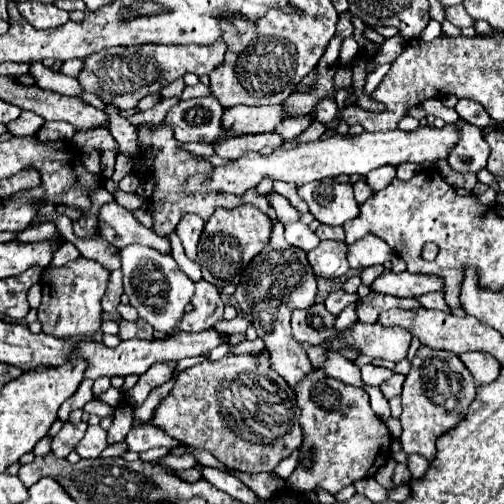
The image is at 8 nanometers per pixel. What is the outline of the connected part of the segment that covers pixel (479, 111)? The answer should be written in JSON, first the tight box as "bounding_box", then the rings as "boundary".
{"bounding_box":[456,98,492,128],"boundary":[[[462,98],[458,100],[456,104],[456,112],[460,114],[462,120],[468,120],[470,124],[478,126],[478,128],[484,128],[492,122],[492,118],[488,116],[488,112],[484,110],[482,104],[476,104],[474,100],[468,100],[468,98]]]}

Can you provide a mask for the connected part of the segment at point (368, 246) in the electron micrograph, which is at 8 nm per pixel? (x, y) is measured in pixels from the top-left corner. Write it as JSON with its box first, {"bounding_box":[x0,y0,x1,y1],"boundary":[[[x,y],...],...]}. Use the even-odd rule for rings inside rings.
{"bounding_box":[348,236,396,270],"boundary":[[[364,236],[362,240],[358,240],[348,248],[350,268],[358,268],[358,270],[374,264],[384,264],[394,256],[396,252],[392,252],[392,248],[378,236]]]}

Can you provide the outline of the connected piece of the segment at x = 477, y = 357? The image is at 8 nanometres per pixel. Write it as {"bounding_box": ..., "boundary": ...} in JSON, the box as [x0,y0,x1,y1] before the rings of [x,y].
{"bounding_box":[460,352,500,386],"boundary":[[[466,352],[466,354],[460,354],[460,360],[472,372],[476,386],[490,384],[500,374],[498,360],[494,356],[490,356],[490,354],[486,354],[486,352]]]}

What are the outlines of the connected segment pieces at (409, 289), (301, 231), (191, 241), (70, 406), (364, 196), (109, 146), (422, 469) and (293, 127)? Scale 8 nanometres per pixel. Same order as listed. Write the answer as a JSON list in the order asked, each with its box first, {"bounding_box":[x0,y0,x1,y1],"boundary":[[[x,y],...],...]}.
[{"bounding_box":[370,272,444,298],"boundary":[[[388,272],[382,274],[374,280],[374,284],[370,286],[374,292],[382,292],[382,294],[392,294],[392,296],[400,296],[400,298],[416,298],[428,292],[442,292],[444,290],[444,280],[440,280],[440,276],[428,276],[428,274],[410,274],[400,272]]]},{"bounding_box":[284,222,320,252],"boundary":[[[296,222],[296,224],[288,224],[286,226],[286,232],[284,232],[288,244],[304,250],[304,252],[310,252],[312,248],[316,248],[320,244],[318,236],[302,222]]]},{"bounding_box":[176,214,204,260],"boundary":[[[186,214],[178,226],[176,226],[176,234],[180,236],[182,240],[182,246],[186,250],[186,256],[190,260],[196,260],[196,248],[198,248],[198,240],[200,240],[200,234],[202,234],[202,228],[204,228],[204,222],[200,216],[196,214]]]},{"bounding_box":[58,380,94,420],"boundary":[[[84,380],[80,386],[78,386],[78,392],[74,392],[74,396],[70,396],[62,406],[60,406],[60,412],[58,412],[58,418],[60,420],[68,420],[68,414],[76,408],[84,408],[90,400],[94,400],[94,394],[92,394],[92,380]]]},{"bounding_box":[354,178,372,204],"boundary":[[[364,178],[354,184],[354,196],[356,196],[356,202],[358,202],[358,204],[362,204],[364,200],[368,200],[368,198],[372,196],[372,190],[368,188],[368,184],[366,184]]]},{"bounding_box":[72,126,116,150],"boundary":[[[98,126],[98,128],[90,128],[90,130],[78,130],[74,134],[72,142],[80,150],[116,150],[116,140],[112,138],[112,134],[106,126]]]},{"bounding_box":[408,454,430,478],"boundary":[[[412,454],[412,456],[408,456],[408,468],[414,478],[422,478],[426,474],[426,470],[430,468],[430,462],[418,454]]]},{"bounding_box":[276,114,314,140],"boundary":[[[312,114],[286,118],[286,120],[276,128],[276,132],[280,132],[280,136],[282,136],[284,140],[292,140],[292,138],[296,138],[300,132],[304,132],[304,130],[310,126],[310,122],[312,122],[312,120],[314,120],[314,116],[312,116]]]}]

